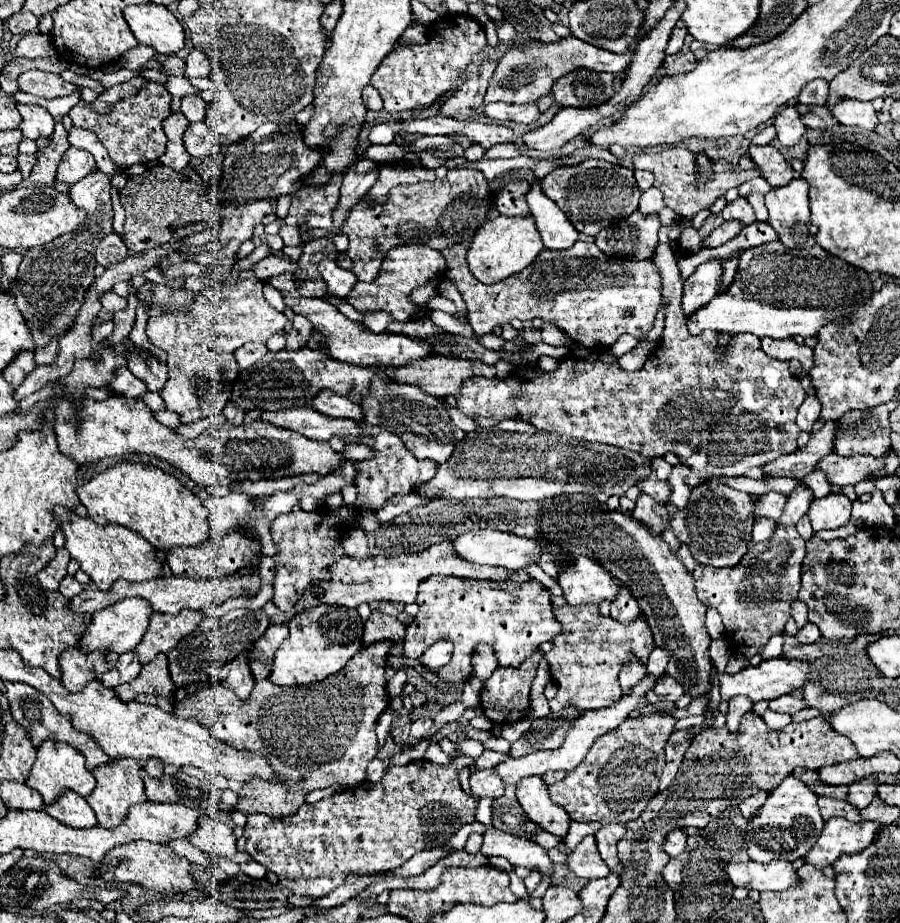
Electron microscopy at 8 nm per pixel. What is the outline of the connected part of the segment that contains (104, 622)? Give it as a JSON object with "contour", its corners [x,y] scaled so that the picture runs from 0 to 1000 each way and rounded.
{"contour":[[[140,648],[140,650],[136,650],[136,652],[131,652],[131,654],[122,657],[122,659],[104,663],[102,672],[98,676],[98,683],[93,685],[93,689],[87,696],[87,702],[91,706],[98,706],[98,709],[107,706],[107,704],[129,706],[129,709],[144,706],[158,693],[158,689],[160,689],[160,685],[164,680],[167,667],[169,667],[167,654],[162,650],[158,650],[158,648]]]}

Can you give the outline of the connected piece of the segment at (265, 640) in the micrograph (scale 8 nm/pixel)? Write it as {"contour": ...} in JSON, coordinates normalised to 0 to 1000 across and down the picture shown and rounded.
{"contour":[[[300,676],[298,683],[291,687],[291,691],[287,691],[287,696],[282,696],[280,704],[273,709],[282,737],[296,737],[300,732],[304,706],[318,691],[320,691],[320,678]]]}

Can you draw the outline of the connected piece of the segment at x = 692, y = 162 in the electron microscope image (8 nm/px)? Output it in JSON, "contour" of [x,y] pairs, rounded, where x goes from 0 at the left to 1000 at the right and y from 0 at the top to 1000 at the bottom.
{"contour":[[[738,160],[736,165],[729,165],[729,167],[704,167],[704,182],[722,184],[729,191],[727,202],[738,208],[740,223],[751,228],[760,236],[769,236],[778,228],[789,225],[811,204],[820,204],[822,199],[847,191],[842,182],[824,184],[820,178],[813,178],[807,171],[798,171],[798,173],[791,173],[791,186],[793,186],[791,193],[782,195],[776,191],[776,184],[773,184],[773,167],[769,167],[762,160]]]}

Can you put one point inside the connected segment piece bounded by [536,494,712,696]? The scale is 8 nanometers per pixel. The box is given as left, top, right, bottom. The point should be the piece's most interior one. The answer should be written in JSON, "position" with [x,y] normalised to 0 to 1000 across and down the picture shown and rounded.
{"position":[643,568]}

